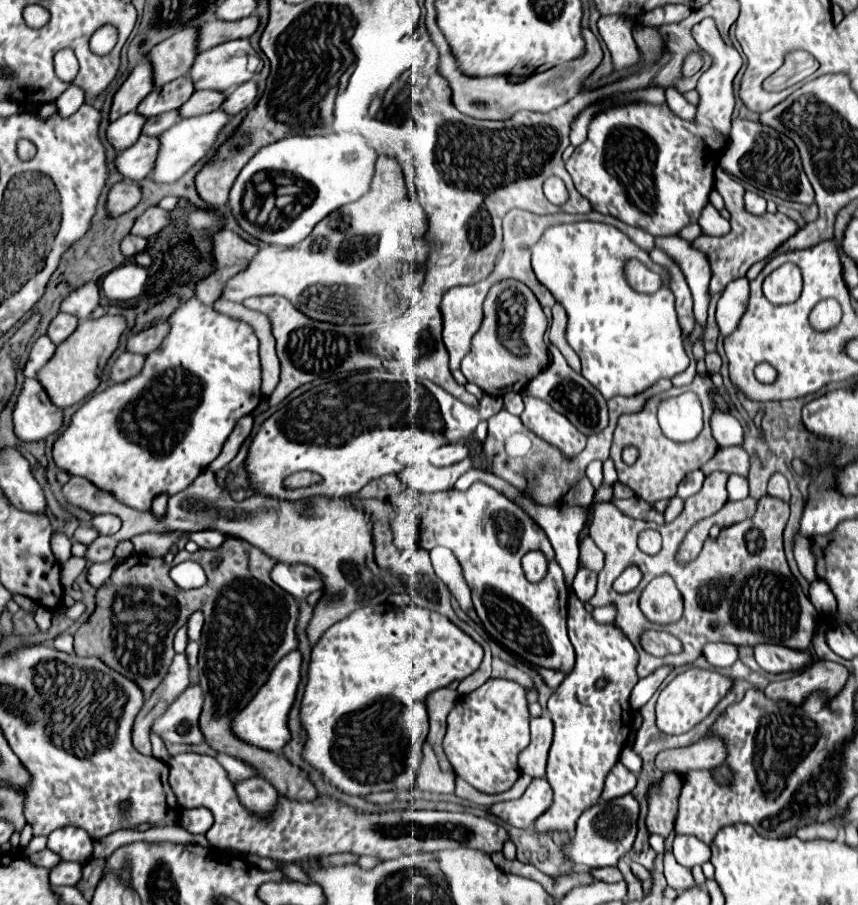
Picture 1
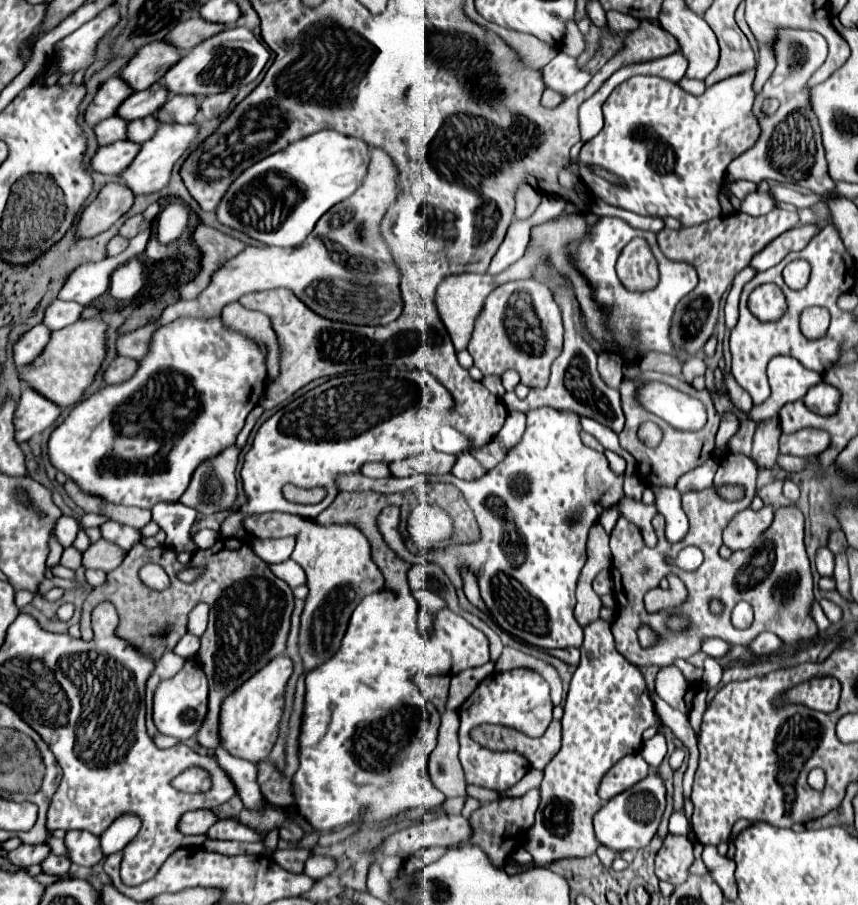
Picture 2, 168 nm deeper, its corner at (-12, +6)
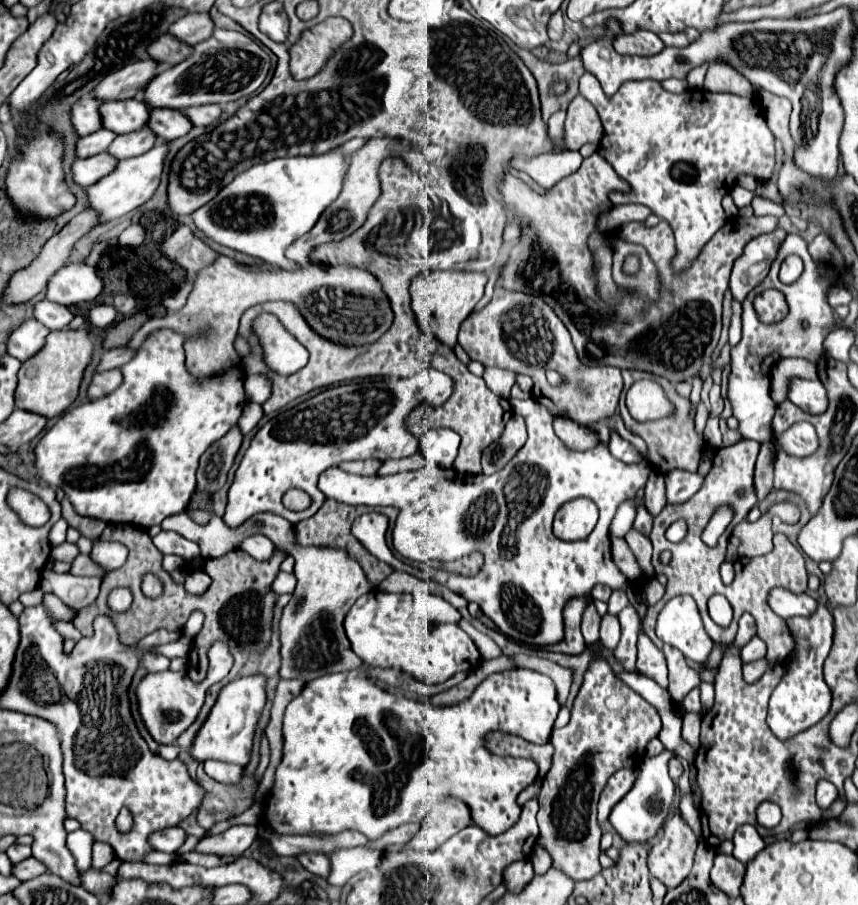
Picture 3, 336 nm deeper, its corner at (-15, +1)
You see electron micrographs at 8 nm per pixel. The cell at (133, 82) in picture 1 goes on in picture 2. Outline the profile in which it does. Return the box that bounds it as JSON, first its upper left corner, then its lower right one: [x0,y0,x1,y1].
[86,77,132,125]

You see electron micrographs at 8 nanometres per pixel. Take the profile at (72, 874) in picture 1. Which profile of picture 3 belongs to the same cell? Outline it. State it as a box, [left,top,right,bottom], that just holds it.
[11,856,47,882]

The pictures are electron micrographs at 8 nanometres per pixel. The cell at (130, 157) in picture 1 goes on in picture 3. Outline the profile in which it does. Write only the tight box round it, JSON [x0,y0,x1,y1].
[71,152,117,188]

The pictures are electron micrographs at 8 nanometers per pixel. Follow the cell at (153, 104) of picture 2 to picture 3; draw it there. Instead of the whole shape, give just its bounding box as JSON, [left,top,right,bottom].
[101,98,149,134]

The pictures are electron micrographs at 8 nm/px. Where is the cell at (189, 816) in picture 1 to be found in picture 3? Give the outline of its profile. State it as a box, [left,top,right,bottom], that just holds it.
[151,826,185,852]

